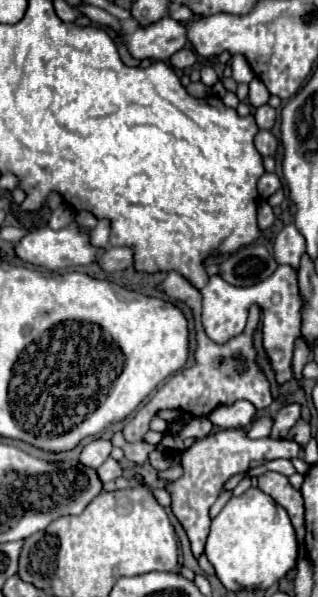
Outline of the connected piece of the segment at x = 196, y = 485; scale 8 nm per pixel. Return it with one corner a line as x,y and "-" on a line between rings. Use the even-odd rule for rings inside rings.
244,428
212,432
210,436
192,444
190,448
176,450
176,454
180,456
180,464
182,464
184,474
178,480
170,482
166,486
166,490
170,492
172,512
186,530
186,536
190,540
190,548
192,548
194,558
200,558
202,552
204,552
206,536
208,536
208,530
210,530
208,510
216,502
216,498
220,496
220,492
226,484
226,478
232,478
240,472
246,472
250,462
276,460
276,458
292,460
292,458
298,456
298,450
300,450
300,444
294,442
294,440
284,440
284,438
282,440
274,440
274,438
252,440
252,438
246,436

